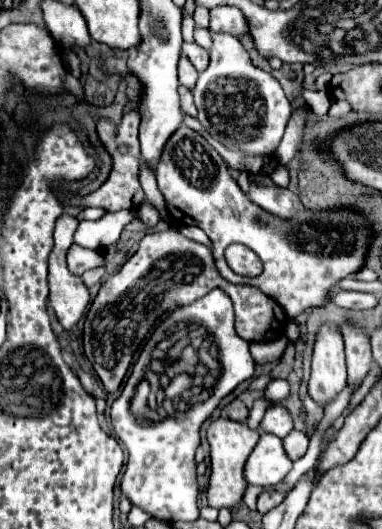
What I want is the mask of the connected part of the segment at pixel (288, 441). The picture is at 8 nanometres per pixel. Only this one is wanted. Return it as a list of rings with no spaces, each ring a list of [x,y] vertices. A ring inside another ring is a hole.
[[[292,430],[286,438],[284,438],[284,450],[290,456],[290,460],[298,460],[306,454],[308,448],[308,436],[300,430]]]

